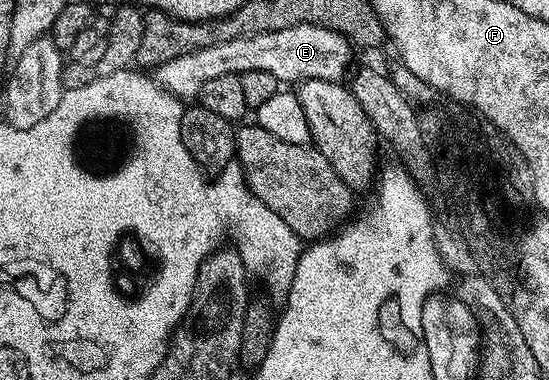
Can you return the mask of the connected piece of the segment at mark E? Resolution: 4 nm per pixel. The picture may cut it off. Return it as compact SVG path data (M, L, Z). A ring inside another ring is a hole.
M302 22L273 32L246 34L218 42L209 48L201 48L197 52L189 52L185 56L177 56L177 60L161 64L154 71L153 77L164 90L180 100L194 99L201 92L205 80L214 80L217 76L226 74L241 76L250 70L269 72L280 84L298 84L304 78L333 82L344 77L342 74L351 62L351 50L353 51L352 43L343 34L324 26Z

